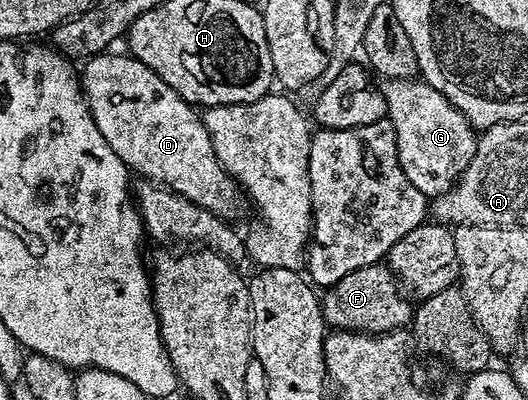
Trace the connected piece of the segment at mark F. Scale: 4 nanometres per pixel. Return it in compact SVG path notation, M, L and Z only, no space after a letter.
M382 262L344 274L340 282L321 293L320 299L322 317L331 329L339 332L393 332L405 329L414 319L415 305L411 297L404 294L394 273Z

